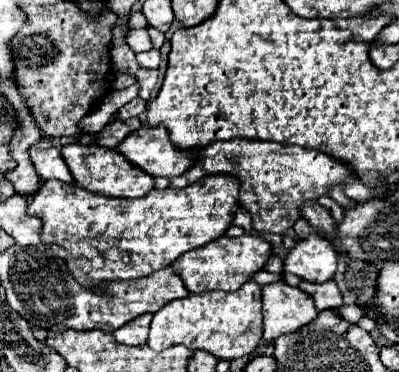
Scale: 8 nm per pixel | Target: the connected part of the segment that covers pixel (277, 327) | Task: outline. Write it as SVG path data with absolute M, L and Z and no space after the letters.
M284 281L264 285L264 341L274 343L280 335L298 331L318 317L314 301Z

